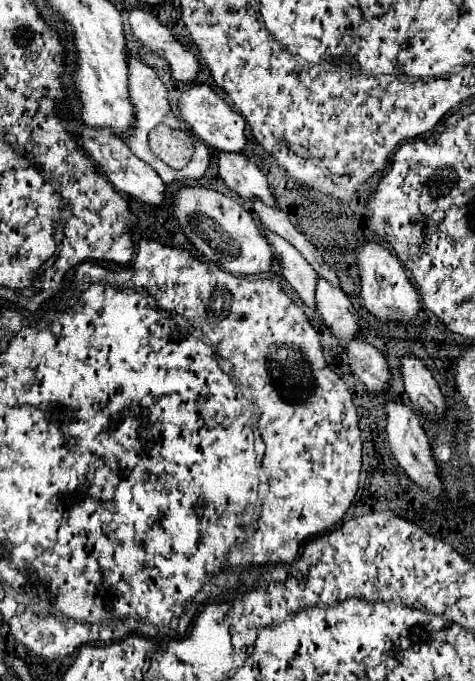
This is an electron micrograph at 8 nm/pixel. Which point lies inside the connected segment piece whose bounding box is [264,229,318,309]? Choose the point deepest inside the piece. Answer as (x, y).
(302, 278)

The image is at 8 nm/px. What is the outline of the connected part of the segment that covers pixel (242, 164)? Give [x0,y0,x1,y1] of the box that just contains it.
[218,151,276,205]

